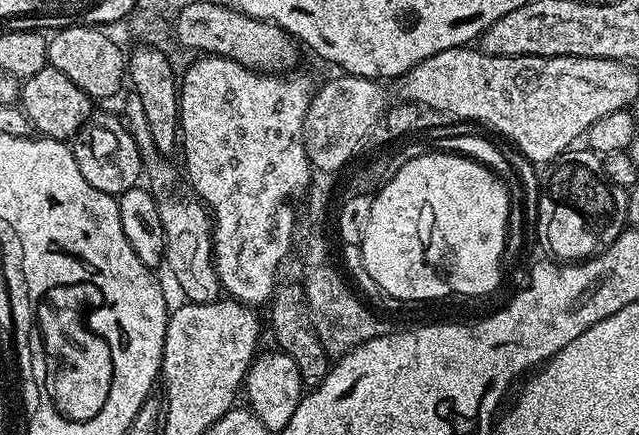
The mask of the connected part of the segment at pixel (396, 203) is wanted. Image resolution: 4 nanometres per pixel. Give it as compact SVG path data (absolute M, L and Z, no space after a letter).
M415 155L413 161L407 162L397 172L388 176L389 180L376 192L371 217L367 221L367 233L360 246L364 274L373 278L373 283L381 291L386 291L393 299L406 299L409 303L421 303L424 299L445 299L448 295L485 295L501 283L501 267L505 253L505 238L508 229L508 213L511 196L500 178L492 173L484 162L472 163L461 155Z

